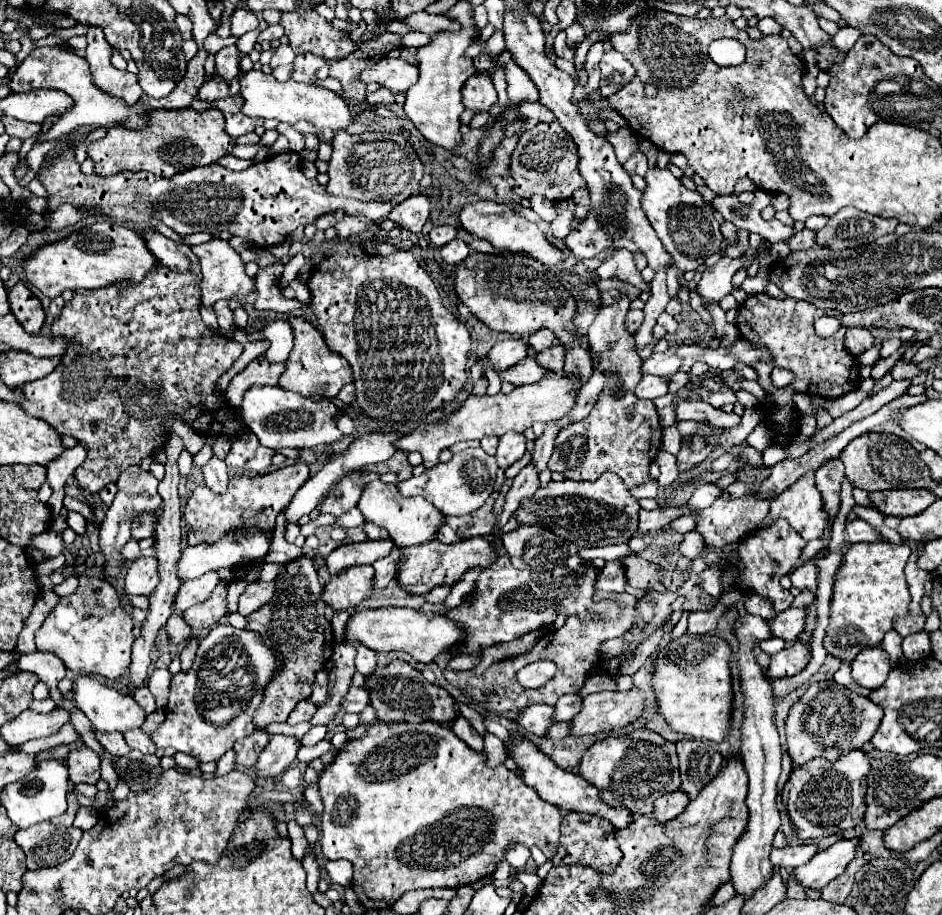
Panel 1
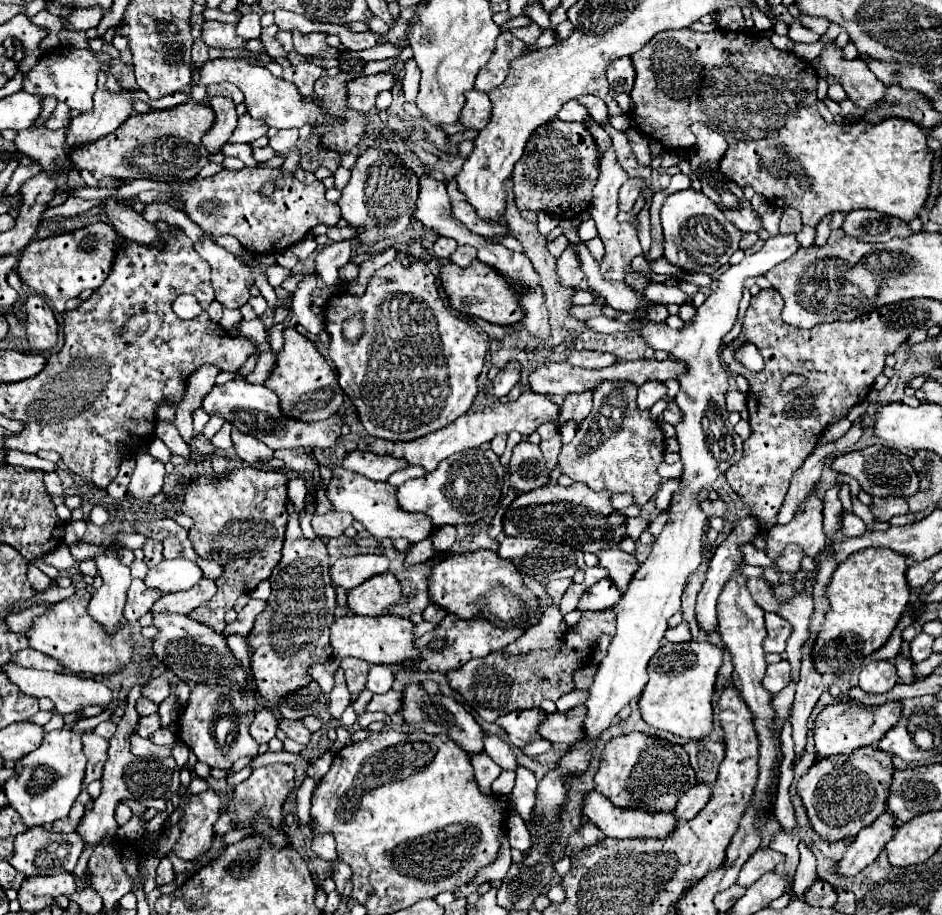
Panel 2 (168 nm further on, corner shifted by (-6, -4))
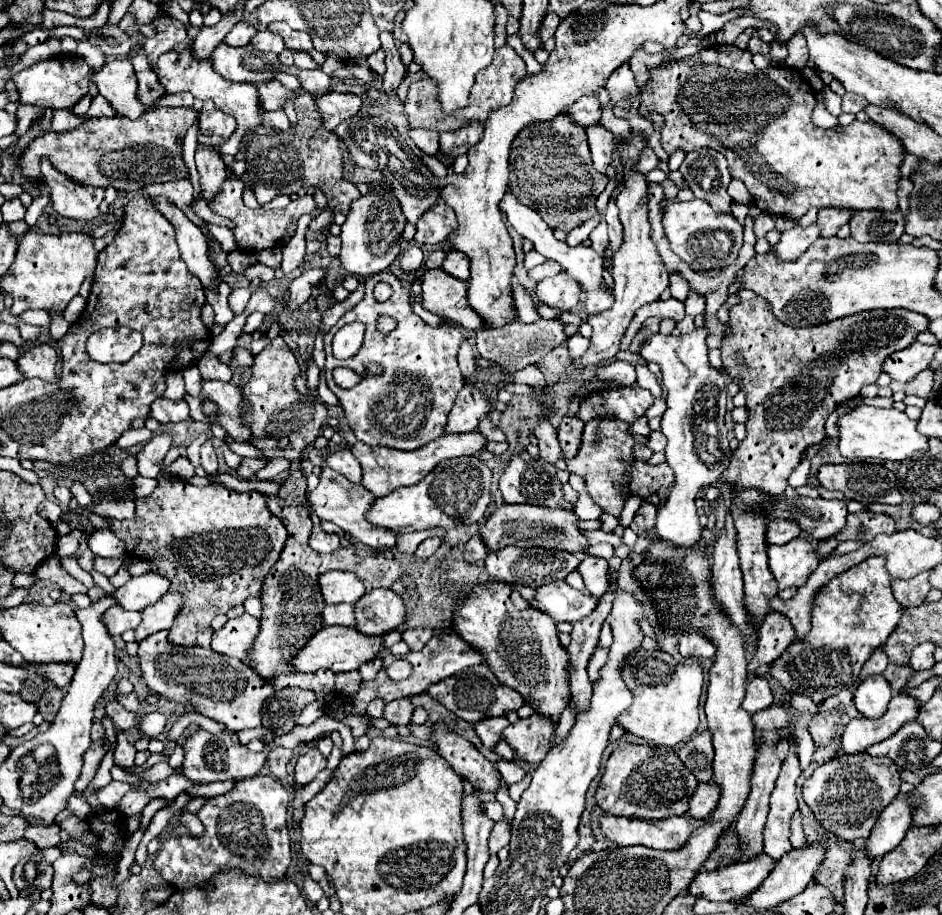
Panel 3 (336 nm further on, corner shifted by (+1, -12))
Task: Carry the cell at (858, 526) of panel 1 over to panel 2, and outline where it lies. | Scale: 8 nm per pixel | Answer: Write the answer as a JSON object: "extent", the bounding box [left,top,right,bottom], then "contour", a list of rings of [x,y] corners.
{"extent":[840,512,866,536],"contour":[[[842,512],[844,516],[842,516],[842,528],[840,528],[840,532],[844,534],[844,536],[862,536],[864,532],[866,532],[866,524],[856,516],[856,514],[852,514],[852,512]]]}

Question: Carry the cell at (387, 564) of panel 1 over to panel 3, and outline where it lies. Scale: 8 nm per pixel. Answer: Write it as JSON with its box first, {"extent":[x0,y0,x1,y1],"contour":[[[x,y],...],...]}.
{"extent":[415,538,443,560],"contour":[[[427,538],[425,542],[421,542],[421,544],[419,544],[419,548],[417,548],[415,556],[417,556],[417,558],[421,558],[421,560],[427,560],[429,556],[433,556],[433,554],[437,552],[437,548],[441,546],[441,542],[443,542],[443,538]]]}

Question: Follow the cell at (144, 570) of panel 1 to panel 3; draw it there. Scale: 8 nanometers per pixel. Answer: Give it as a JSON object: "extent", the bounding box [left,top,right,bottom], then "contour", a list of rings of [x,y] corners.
{"extent":[103,606,141,636],"contour":[[[111,606],[105,612],[103,622],[107,624],[111,636],[119,636],[125,630],[135,630],[141,624],[141,612],[129,612],[121,606]]]}

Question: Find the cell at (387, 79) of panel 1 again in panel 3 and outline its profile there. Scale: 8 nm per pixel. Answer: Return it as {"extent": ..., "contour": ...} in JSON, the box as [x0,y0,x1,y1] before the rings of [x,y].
{"extent":[317,92,363,130],"contour":[[[327,92],[317,98],[321,116],[327,130],[333,130],[339,122],[355,116],[363,104],[363,98],[349,92]]]}

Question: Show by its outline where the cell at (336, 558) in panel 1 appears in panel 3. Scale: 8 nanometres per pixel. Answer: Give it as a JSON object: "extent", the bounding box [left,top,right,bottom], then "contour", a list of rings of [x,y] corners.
{"extent":[319,570,365,604],"contour":[[[343,570],[325,572],[323,576],[319,576],[319,586],[325,604],[339,604],[339,602],[355,604],[365,594],[363,582],[353,572]]]}

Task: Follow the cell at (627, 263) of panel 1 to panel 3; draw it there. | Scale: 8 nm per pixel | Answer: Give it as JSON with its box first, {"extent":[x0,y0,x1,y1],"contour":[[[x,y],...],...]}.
{"extent":[633,298,685,326],"contour":[[[669,298],[669,300],[655,300],[647,306],[643,306],[637,316],[633,318],[635,326],[641,326],[645,322],[645,318],[649,316],[661,316],[661,318],[673,318],[675,322],[679,322],[683,316],[685,316],[685,310],[683,310],[683,302],[681,300],[675,300],[675,298]]]}

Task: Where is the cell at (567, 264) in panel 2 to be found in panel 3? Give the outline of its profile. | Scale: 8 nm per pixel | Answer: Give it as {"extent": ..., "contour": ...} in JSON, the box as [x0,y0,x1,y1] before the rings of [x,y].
{"extent":[537,272,581,310],"contour":[[[565,272],[547,278],[537,284],[537,296],[543,304],[555,306],[559,310],[571,310],[579,302],[581,288]]]}

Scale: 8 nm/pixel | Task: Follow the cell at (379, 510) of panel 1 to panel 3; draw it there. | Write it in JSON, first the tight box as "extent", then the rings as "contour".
{"extent":[307,468,397,550],"contour":[[[323,468],[321,476],[319,476],[319,486],[311,494],[307,494],[307,502],[315,508],[315,512],[317,512],[317,516],[321,520],[329,520],[329,522],[337,524],[343,532],[351,534],[361,544],[365,544],[365,546],[369,546],[373,550],[379,550],[379,548],[385,548],[385,546],[387,548],[393,548],[397,544],[397,534],[393,530],[373,526],[367,520],[367,512],[375,504],[375,494],[371,494],[361,484],[349,482],[345,476],[333,472],[331,468]]]}

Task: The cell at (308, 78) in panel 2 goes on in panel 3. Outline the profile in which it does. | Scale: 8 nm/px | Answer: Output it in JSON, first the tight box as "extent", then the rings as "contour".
{"extent":[257,80,291,110],"contour":[[[279,80],[261,82],[257,88],[259,88],[259,100],[263,104],[263,110],[281,110],[289,102],[291,90],[285,88]]]}

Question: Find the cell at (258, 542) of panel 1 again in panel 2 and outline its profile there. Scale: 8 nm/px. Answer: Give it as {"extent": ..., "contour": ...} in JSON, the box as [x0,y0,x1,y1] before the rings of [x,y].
{"extent":[144,558,202,594],"contour":[[[176,558],[176,560],[162,560],[158,568],[150,568],[148,574],[144,576],[144,584],[146,588],[172,594],[192,588],[200,578],[202,578],[202,570],[194,562]]]}

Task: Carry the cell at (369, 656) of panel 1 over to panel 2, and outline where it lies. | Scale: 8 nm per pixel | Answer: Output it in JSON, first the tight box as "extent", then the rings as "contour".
{"extent":[366,666,394,694],"contour":[[[372,666],[368,672],[366,688],[372,694],[386,694],[392,688],[392,682],[394,682],[394,672],[388,666]]]}

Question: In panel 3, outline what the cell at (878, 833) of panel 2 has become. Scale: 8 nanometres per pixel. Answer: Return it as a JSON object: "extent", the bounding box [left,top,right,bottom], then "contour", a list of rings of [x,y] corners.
{"extent":[863,788,911,858],"contour":[[[903,788],[899,796],[889,804],[887,810],[881,812],[879,820],[875,822],[863,846],[863,850],[871,858],[881,858],[887,852],[891,852],[903,840],[907,828],[911,826],[911,806],[907,802],[907,794],[909,790]]]}

